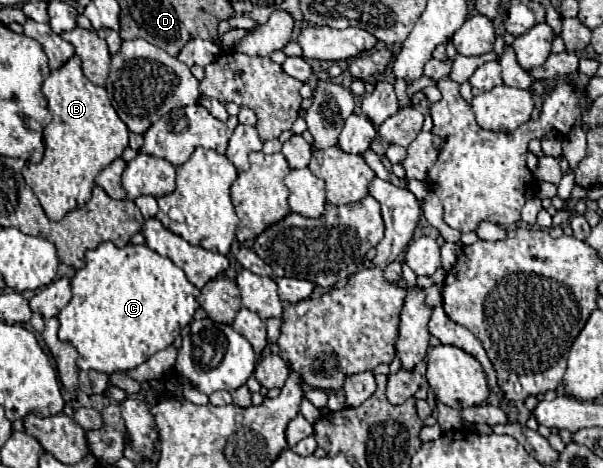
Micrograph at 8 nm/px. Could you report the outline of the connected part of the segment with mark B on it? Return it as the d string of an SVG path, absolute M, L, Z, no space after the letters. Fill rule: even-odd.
M78 56L50 72L42 84L42 94L52 114L52 122L44 128L44 158L38 166L24 166L22 176L40 200L46 216L60 220L66 212L88 202L94 178L112 160L122 156L130 132L112 108L108 92L82 74Z

